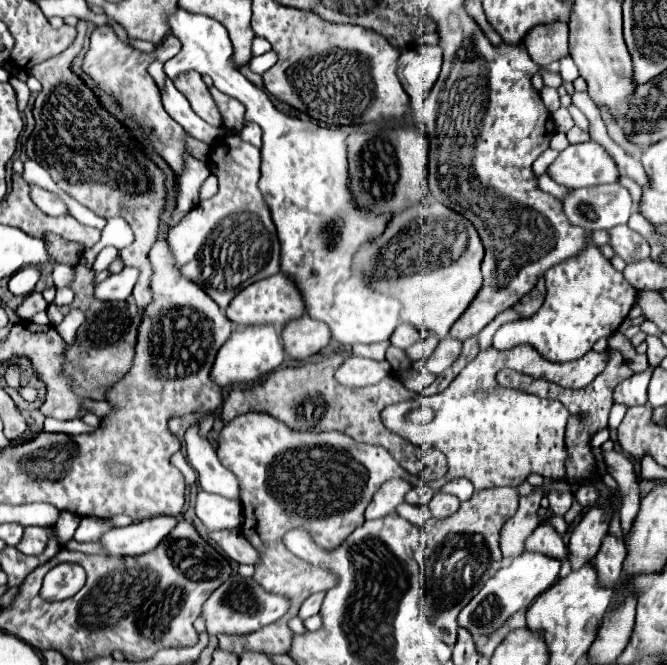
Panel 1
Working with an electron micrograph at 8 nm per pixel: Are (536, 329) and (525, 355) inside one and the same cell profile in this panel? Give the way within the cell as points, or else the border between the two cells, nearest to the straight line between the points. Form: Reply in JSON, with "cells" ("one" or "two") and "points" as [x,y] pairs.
{"cells":"two","points":[[492,347],[496,350],[504,351],[511,350],[522,344],[530,344],[545,359],[551,360],[553,363],[565,363]]}

